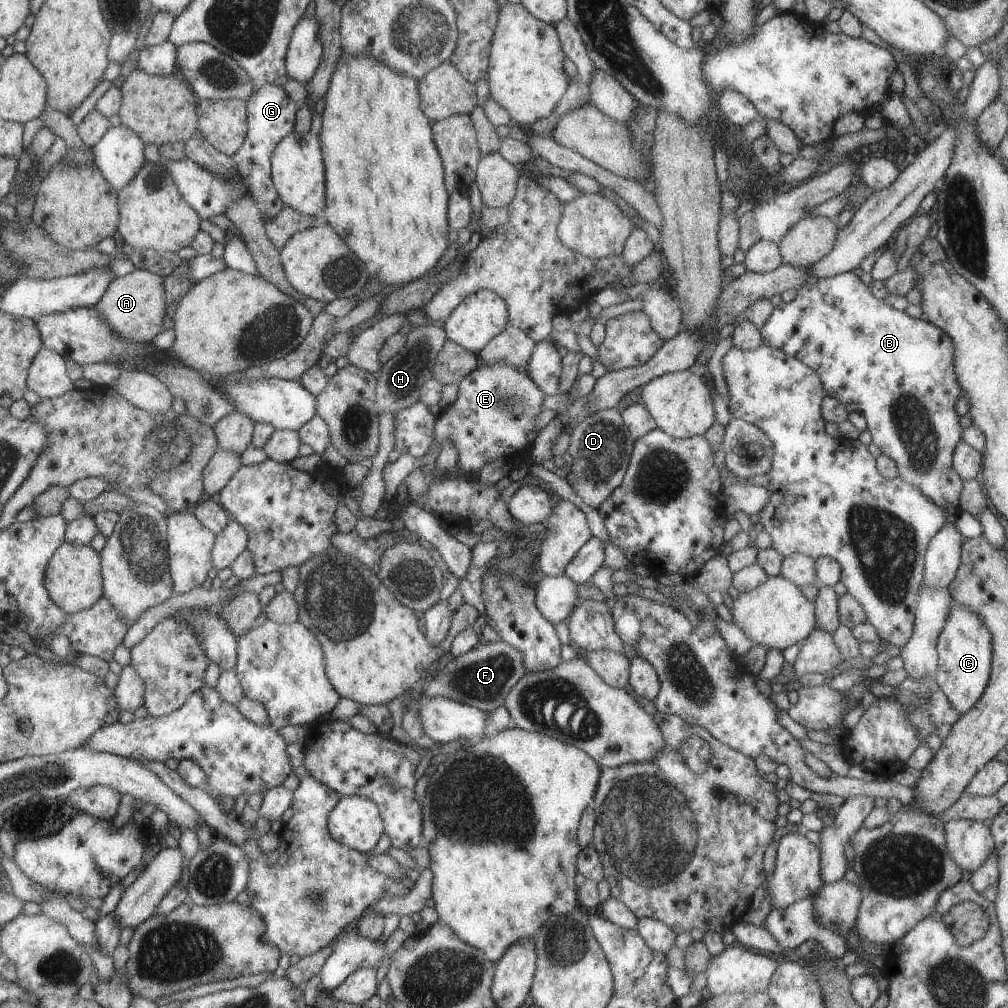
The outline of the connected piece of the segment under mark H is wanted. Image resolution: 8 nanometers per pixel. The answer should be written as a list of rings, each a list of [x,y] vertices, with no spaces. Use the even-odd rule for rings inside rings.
[[[432,323],[418,326],[406,335],[408,341],[404,344],[404,348],[396,356],[392,356],[376,374],[376,402],[374,404],[380,413],[406,410],[420,401],[422,386],[424,382],[433,378],[432,367],[436,364],[438,354],[448,339],[445,329],[438,328]]]

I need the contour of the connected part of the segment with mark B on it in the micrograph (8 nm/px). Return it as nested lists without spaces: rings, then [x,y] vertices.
[[[853,271],[838,274],[834,278],[809,280],[797,289],[797,296],[794,300],[789,303],[782,301],[779,306],[774,307],[770,318],[766,320],[766,324],[759,329],[762,334],[762,342],[765,345],[780,349],[807,364],[820,376],[824,390],[826,390],[828,395],[844,404],[848,412],[860,412],[864,414],[868,429],[871,430],[874,444],[896,463],[899,476],[902,477],[902,480],[906,480],[908,484],[912,484],[914,488],[918,488],[928,500],[932,500],[934,504],[938,504],[940,508],[944,508],[947,520],[955,524],[956,519],[961,513],[960,495],[962,494],[962,490],[964,490],[964,481],[953,467],[954,448],[956,448],[960,440],[963,440],[963,428],[959,424],[961,416],[956,413],[956,401],[958,400],[958,396],[962,395],[962,389],[958,384],[954,368],[954,344],[952,344],[952,340],[950,340],[946,332],[942,332],[940,328],[936,328],[932,322],[925,321],[923,318],[910,317],[905,311],[890,308],[886,302],[882,302],[882,299],[876,299],[872,295],[870,284],[864,284],[860,277]]]

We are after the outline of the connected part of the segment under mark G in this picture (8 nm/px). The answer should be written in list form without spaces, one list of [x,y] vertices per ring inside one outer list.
[[[264,84],[258,92],[253,92],[245,102],[248,112],[246,142],[242,144],[242,148],[234,154],[233,158],[238,174],[248,184],[250,196],[256,201],[264,218],[274,218],[285,205],[272,180],[272,153],[280,140],[295,131],[296,112],[299,108],[285,89],[276,86],[276,84]]]

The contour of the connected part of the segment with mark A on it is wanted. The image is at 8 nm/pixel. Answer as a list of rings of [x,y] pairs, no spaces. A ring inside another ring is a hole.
[[[135,269],[122,277],[116,277],[106,294],[95,304],[96,310],[106,318],[110,328],[124,340],[134,342],[148,342],[164,332],[166,320],[166,290],[164,279],[150,271]]]

